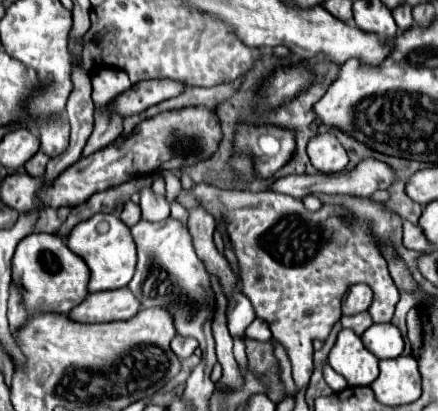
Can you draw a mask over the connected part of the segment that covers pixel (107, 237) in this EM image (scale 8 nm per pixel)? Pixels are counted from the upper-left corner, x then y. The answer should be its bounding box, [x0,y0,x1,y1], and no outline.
[68,214,136,292]

